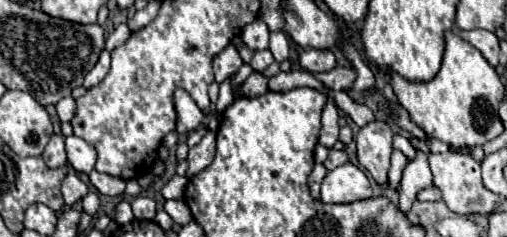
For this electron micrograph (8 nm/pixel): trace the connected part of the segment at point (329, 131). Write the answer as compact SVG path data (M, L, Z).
M329 100L323 108L323 120L321 120L321 136L319 136L319 142L327 148L334 146L339 137L339 110L333 100Z

